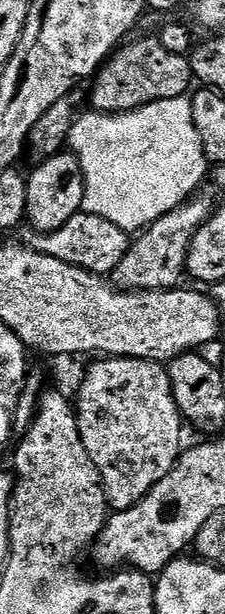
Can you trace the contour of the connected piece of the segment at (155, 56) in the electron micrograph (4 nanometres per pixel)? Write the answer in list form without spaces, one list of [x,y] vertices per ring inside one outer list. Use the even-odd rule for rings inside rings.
[[[153,37],[153,39],[137,39],[132,43],[132,41],[126,42],[124,45],[117,48],[112,55],[109,56],[105,61],[104,67],[97,72],[95,78],[92,80],[91,86],[93,86],[93,95],[91,91],[91,103],[93,103],[98,112],[101,113],[120,113],[122,111],[134,111],[140,107],[146,107],[149,103],[154,103],[155,101],[163,101],[164,99],[170,99],[171,97],[179,97],[180,95],[189,95],[191,89],[189,86],[194,86],[195,80],[193,77],[193,65],[192,62],[186,56],[176,55],[175,53],[167,53],[167,49],[163,49],[160,38]]]

